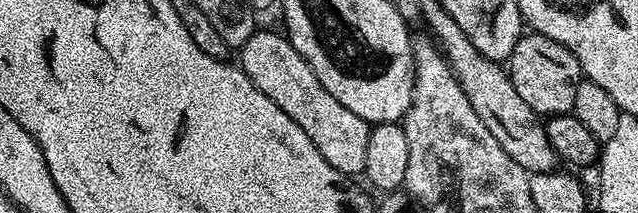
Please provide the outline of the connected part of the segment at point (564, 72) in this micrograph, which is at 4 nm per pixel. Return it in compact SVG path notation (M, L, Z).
M540 32L520 36L509 57L509 75L517 94L521 94L521 99L534 112L538 112L540 117L550 118L574 113L577 86L584 79L584 74L575 53L561 46L561 42L553 42L553 38L547 38Z

